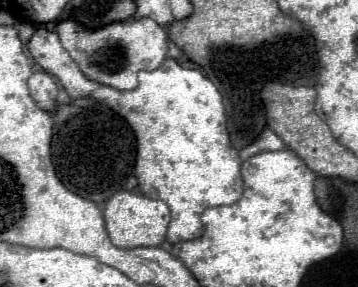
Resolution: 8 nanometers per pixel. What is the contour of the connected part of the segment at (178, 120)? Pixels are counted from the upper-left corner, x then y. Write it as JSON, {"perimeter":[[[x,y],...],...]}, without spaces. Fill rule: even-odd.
{"perimeter":[[[44,26],[34,32],[26,48],[34,62],[54,74],[72,98],[88,96],[102,100],[132,126],[138,142],[134,168],[138,188],[144,196],[168,204],[172,220],[166,240],[170,244],[200,238],[204,234],[200,214],[210,206],[234,204],[242,196],[242,160],[228,136],[224,102],[218,88],[200,70],[182,68],[176,60],[166,58],[158,70],[140,72],[140,86],[136,90],[120,92],[88,80],[62,48],[58,34]]]}

